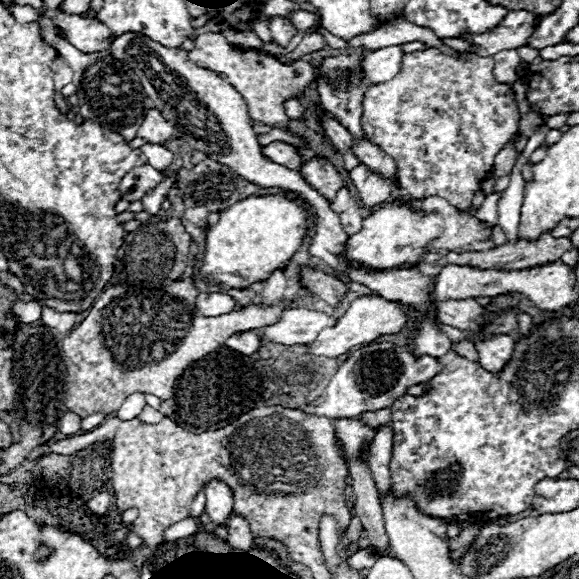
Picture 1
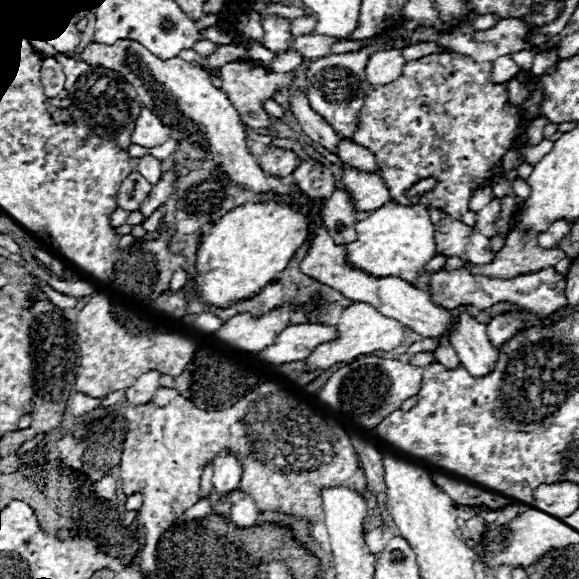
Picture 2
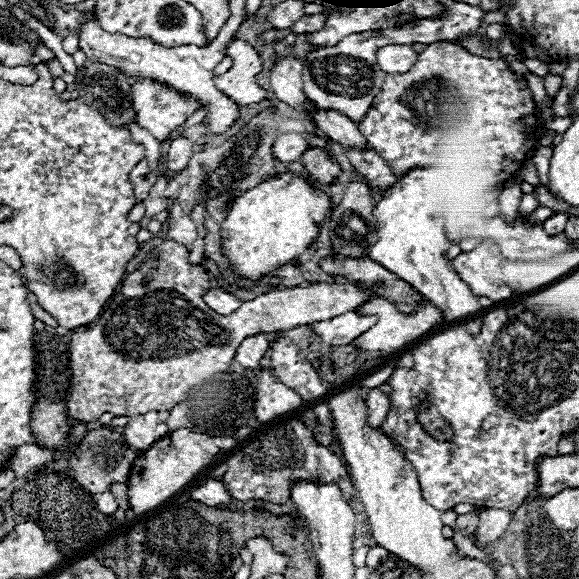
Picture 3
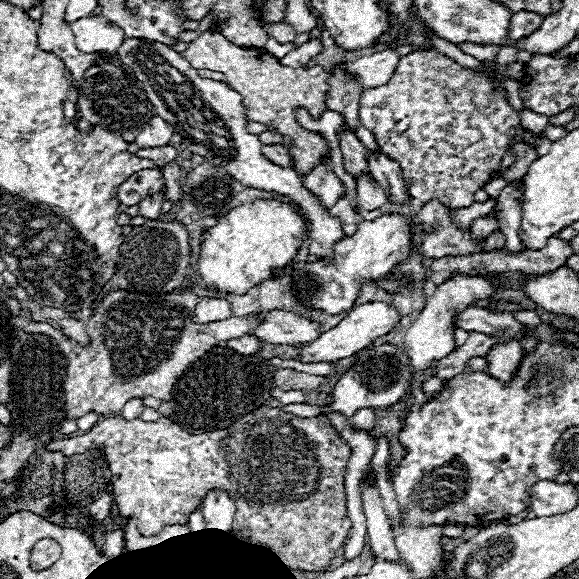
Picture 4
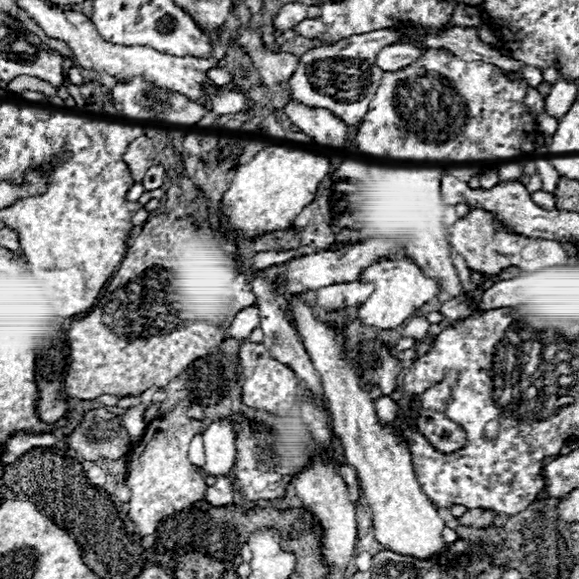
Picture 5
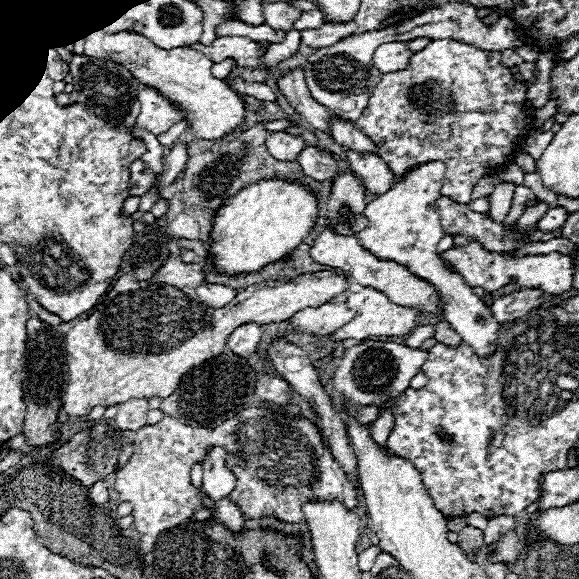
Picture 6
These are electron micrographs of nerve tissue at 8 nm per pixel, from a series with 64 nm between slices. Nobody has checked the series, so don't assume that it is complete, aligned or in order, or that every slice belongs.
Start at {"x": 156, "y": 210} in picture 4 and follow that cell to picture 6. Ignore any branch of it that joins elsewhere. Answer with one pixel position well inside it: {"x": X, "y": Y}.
{"x": 174, "y": 164}

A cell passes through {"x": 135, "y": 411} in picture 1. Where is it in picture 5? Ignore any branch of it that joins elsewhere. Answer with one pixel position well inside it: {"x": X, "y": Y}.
{"x": 134, "y": 419}

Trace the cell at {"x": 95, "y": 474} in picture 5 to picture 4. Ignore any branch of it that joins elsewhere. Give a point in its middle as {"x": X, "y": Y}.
{"x": 100, "y": 510}

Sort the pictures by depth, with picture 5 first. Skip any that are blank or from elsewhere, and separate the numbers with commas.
5, 3, 6, 2, 1, 4

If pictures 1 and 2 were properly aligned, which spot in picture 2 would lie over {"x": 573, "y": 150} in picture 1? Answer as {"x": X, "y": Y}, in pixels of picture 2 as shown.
{"x": 568, "y": 159}

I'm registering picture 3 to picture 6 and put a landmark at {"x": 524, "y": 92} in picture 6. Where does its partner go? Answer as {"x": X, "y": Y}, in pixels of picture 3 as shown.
{"x": 529, "y": 101}

